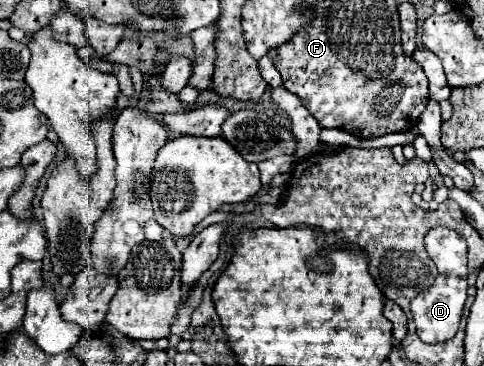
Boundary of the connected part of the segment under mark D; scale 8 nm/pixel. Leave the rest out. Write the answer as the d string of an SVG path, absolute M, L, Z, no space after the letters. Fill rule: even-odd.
M433 227L425 237L425 249L429 257L435 261L439 275L433 287L419 293L411 301L411 313L413 313L413 321L421 341L441 343L441 341L447 341L449 337L455 337L461 323L463 307L467 301L467 243L453 229Z

